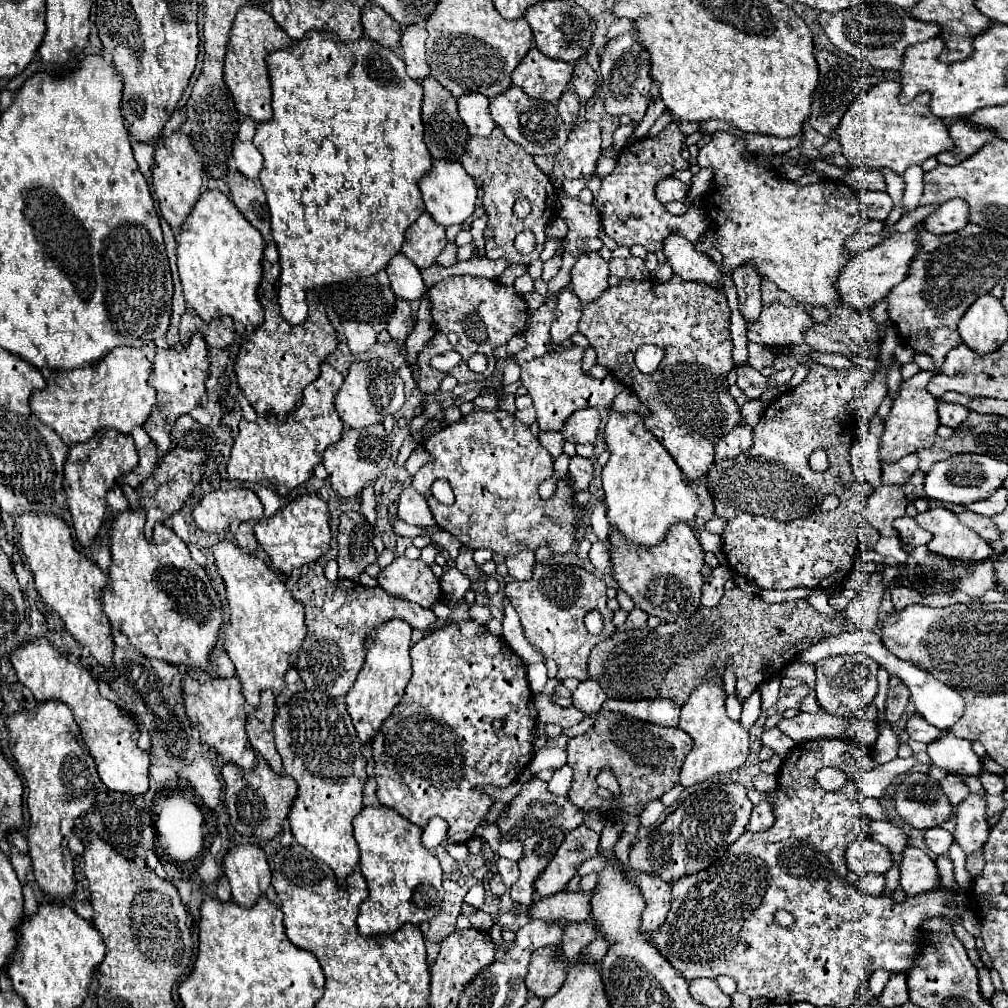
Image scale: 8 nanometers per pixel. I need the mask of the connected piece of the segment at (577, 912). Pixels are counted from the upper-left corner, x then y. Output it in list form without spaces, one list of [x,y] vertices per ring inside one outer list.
[[[560,891],[552,897],[546,899],[536,899],[526,915],[530,919],[542,919],[548,923],[560,923],[564,921],[564,925],[572,925],[572,923],[584,923],[590,919],[592,913],[592,897],[594,891]]]

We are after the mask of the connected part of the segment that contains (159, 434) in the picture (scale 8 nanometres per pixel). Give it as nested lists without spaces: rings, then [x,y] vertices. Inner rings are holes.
[[[194,333],[190,337],[188,347],[184,347],[182,351],[176,351],[172,347],[156,351],[156,357],[152,363],[150,385],[158,393],[158,397],[156,397],[158,403],[156,403],[154,411],[150,413],[150,417],[146,419],[146,423],[142,425],[142,429],[152,437],[160,455],[164,455],[170,449],[170,427],[174,425],[178,415],[190,413],[194,407],[198,407],[206,393],[204,381],[208,377],[208,367],[210,367],[206,353],[208,353],[208,345],[206,345],[202,333]]]

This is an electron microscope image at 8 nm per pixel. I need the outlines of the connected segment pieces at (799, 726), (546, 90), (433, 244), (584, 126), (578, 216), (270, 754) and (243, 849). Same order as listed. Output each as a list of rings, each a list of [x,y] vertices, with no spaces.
[[[798,713],[792,719],[782,719],[778,727],[784,735],[794,739],[796,743],[808,741],[808,739],[836,739],[842,737],[850,721],[828,715],[828,713]]]
[[[536,47],[520,61],[512,73],[512,83],[524,89],[534,99],[558,103],[572,77],[572,65],[542,55]]]
[[[426,211],[406,229],[402,253],[416,263],[416,267],[434,265],[436,257],[446,247],[446,229],[438,225]]]
[[[582,121],[574,125],[574,129],[568,133],[568,141],[554,155],[552,181],[556,185],[560,185],[564,179],[594,175],[596,161],[602,155],[600,131],[600,125],[594,121]]]
[[[562,197],[562,205],[558,199],[558,215],[562,211],[564,221],[568,223],[568,235],[566,235],[566,251],[562,257],[562,267],[554,279],[548,283],[546,299],[556,295],[562,287],[568,285],[570,269],[578,257],[578,253],[590,253],[598,251],[602,247],[602,241],[598,239],[598,227],[600,219],[596,215],[594,205],[584,205],[578,197]]]
[[[272,691],[260,693],[260,705],[258,709],[250,711],[246,731],[248,731],[248,741],[254,747],[254,751],[262,753],[262,757],[270,763],[270,767],[276,773],[282,773],[282,759],[274,747],[274,735],[272,735],[274,713],[276,713],[276,705],[274,705]]]
[[[258,845],[230,847],[222,857],[222,871],[230,881],[232,899],[242,907],[250,907],[270,885],[270,867]]]

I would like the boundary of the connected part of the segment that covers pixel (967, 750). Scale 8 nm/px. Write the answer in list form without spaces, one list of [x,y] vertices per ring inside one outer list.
[[[942,731],[942,737],[928,743],[928,755],[936,767],[946,769],[948,773],[958,773],[962,779],[968,775],[978,777],[982,761],[970,745],[970,741],[960,739],[950,731]]]

